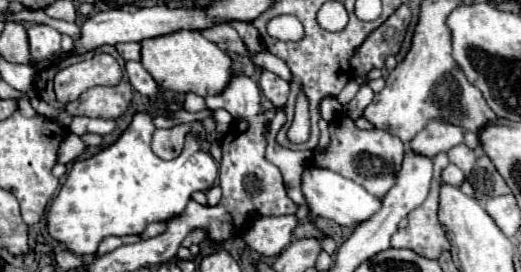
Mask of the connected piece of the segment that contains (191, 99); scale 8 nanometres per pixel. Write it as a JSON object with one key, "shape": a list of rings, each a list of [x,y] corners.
{"shape":[[[190,92],[182,98],[182,102],[184,102],[184,110],[186,112],[198,112],[198,110],[204,110],[206,108],[204,98],[200,98],[196,94],[190,94]]]}

